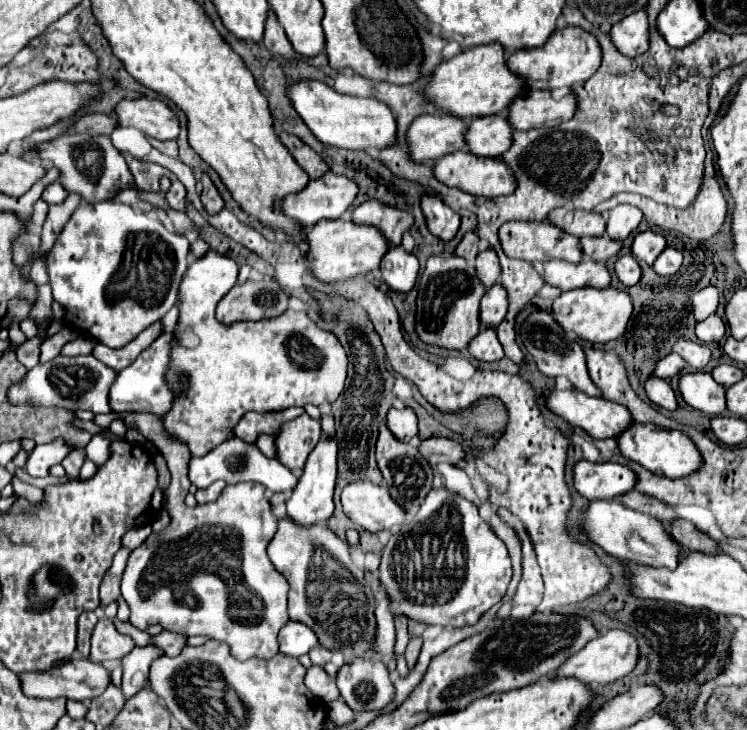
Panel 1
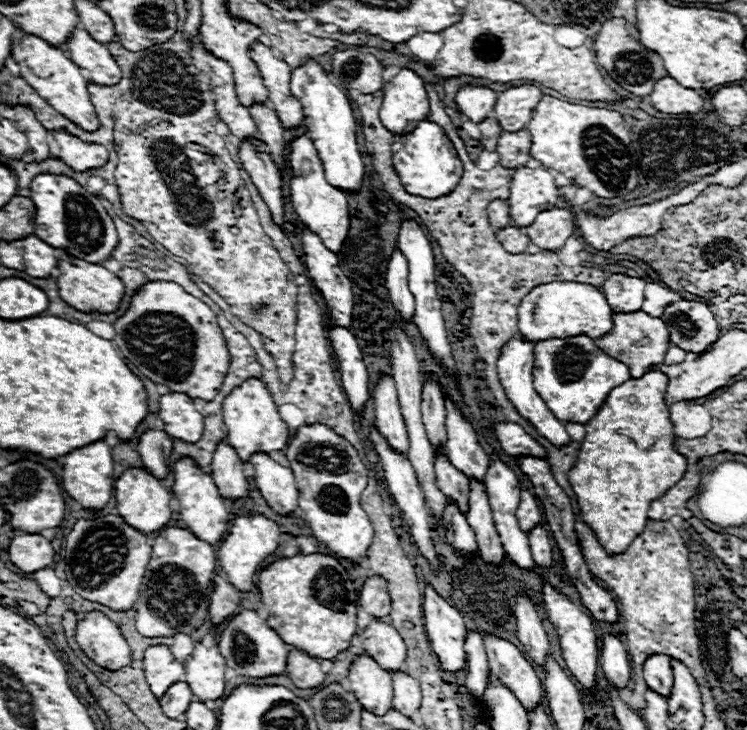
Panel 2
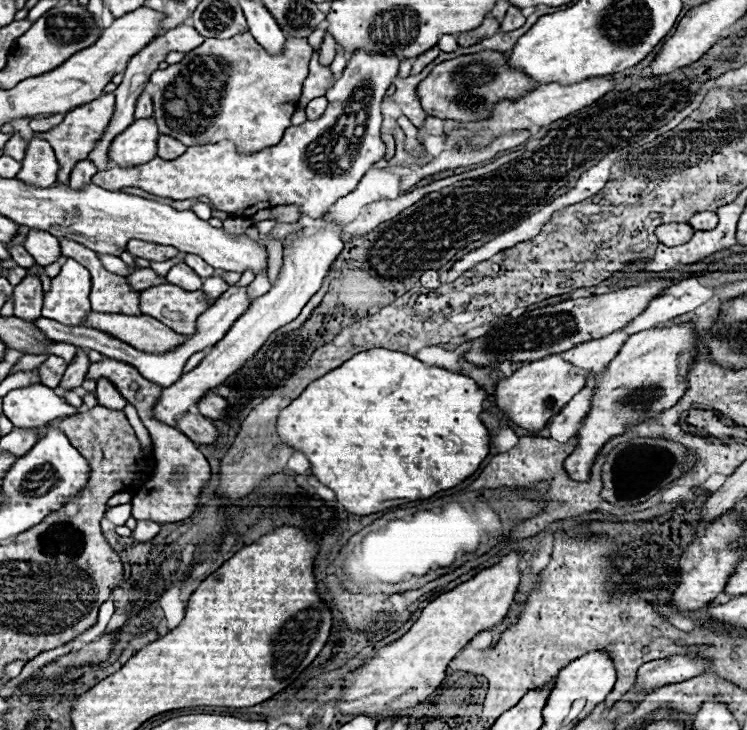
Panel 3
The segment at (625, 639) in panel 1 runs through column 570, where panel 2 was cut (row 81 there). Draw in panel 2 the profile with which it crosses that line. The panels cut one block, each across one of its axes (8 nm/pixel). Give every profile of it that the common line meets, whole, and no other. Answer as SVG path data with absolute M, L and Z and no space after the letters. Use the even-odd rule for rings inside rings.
M670 76L658 80L648 98L656 110L666 114L696 114L704 108L704 98L696 90L684 88Z

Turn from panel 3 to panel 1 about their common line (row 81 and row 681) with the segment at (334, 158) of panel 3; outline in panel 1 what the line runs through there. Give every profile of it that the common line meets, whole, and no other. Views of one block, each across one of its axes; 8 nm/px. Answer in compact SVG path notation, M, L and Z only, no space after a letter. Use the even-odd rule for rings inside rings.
M356 658L352 664L342 666L338 672L336 684L342 698L354 712L384 710L394 698L394 684L390 680L390 672L380 658Z

